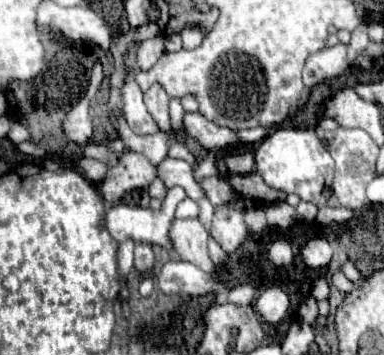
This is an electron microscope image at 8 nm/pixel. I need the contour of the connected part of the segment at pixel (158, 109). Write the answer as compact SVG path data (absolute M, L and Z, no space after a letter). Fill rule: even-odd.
M157 83L151 85L145 91L145 105L147 105L149 113L153 115L153 119L159 123L161 131L169 131L171 129L171 121L169 121L169 95L163 91L163 87L159 87Z

